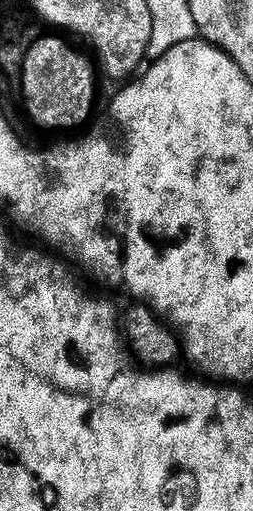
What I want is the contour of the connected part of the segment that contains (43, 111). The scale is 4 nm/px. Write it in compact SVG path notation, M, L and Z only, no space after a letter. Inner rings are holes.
M42 41L41 44L37 45L36 49L29 54L29 63L26 65L26 89L28 90L29 95L29 108L32 110L32 113L37 121L41 121L42 124L50 125L69 125L71 123L76 123L76 121L83 119L88 122L93 113L93 100L97 97L97 73L98 70L95 68L93 70L93 65L91 63L91 57L88 52L83 56L78 57L77 54L73 53L72 49L66 49L65 45L61 44L60 41Z

